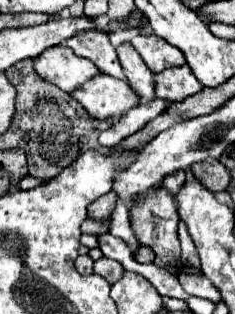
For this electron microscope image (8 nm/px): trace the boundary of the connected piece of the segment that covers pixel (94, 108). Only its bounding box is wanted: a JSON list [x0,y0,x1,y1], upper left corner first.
[72,75,140,119]

